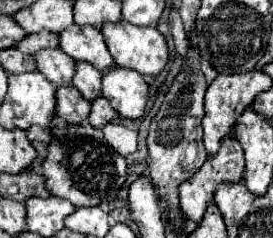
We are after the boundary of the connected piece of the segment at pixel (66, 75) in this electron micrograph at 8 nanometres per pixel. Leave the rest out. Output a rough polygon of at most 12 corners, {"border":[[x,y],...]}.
{"border":[[42,49],[38,71],[56,87],[72,85],[74,59]]}

